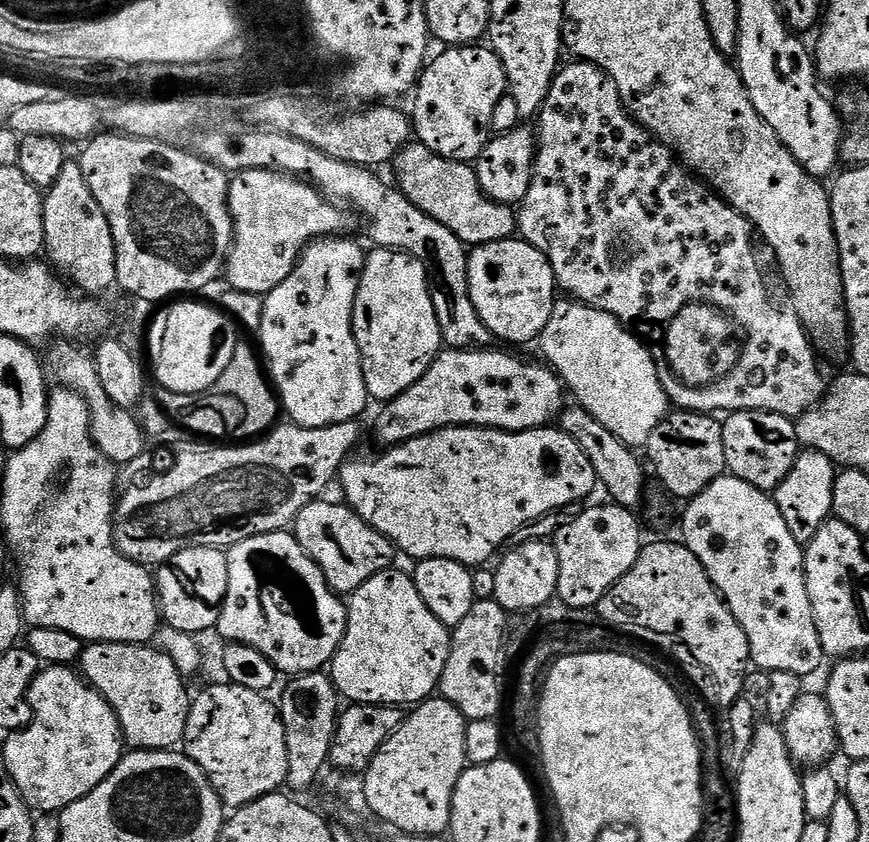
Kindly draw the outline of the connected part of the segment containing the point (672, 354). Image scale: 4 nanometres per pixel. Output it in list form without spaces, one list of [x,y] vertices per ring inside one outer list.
[[[708,302],[688,304],[673,320],[668,321],[667,332],[668,337],[664,340],[664,352],[668,355],[668,364],[677,372],[675,375],[681,381],[693,388],[705,388],[709,384],[715,384],[727,377],[742,355],[741,345],[740,348],[736,345],[737,325],[721,309]]]

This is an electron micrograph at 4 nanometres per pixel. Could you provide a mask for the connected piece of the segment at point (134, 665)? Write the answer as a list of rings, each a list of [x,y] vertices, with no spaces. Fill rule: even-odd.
[[[89,643],[80,653],[78,661],[82,675],[96,691],[108,700],[108,705],[116,712],[124,739],[136,750],[172,750],[183,741],[190,692],[185,677],[181,676],[178,666],[168,655],[156,646],[143,644],[97,644]]]

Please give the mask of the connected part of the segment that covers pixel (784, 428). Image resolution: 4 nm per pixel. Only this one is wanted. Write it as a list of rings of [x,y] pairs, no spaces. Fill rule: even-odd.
[[[749,410],[733,412],[723,421],[722,442],[726,446],[727,471],[750,482],[758,490],[772,494],[790,474],[802,451],[798,428],[789,417],[773,412]]]

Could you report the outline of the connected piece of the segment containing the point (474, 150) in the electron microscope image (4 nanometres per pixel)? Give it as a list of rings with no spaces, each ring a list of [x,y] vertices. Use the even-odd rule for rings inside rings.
[[[488,46],[445,47],[443,51],[441,56],[433,55],[427,61],[424,71],[420,73],[420,83],[414,89],[416,105],[410,108],[414,136],[419,143],[425,144],[430,151],[444,159],[475,162],[494,135],[494,110],[508,92],[506,70]]]

